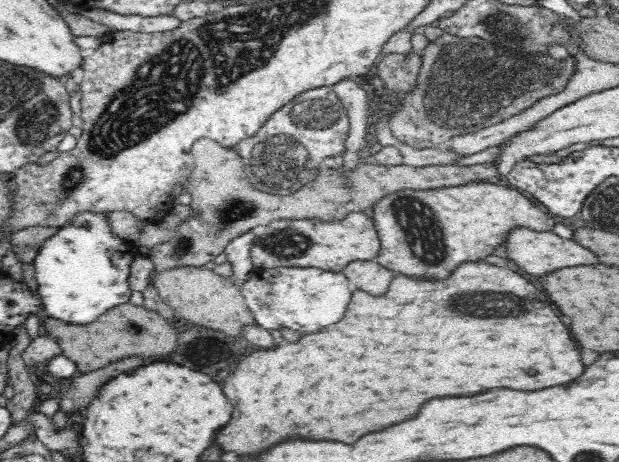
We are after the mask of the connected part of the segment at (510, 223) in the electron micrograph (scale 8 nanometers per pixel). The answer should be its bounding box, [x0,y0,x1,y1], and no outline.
[342,183,556,296]

